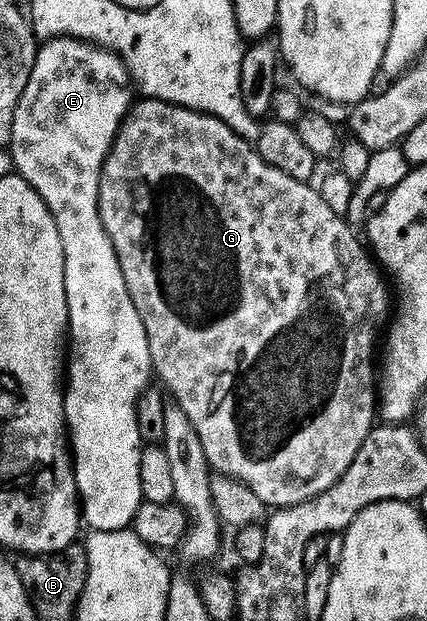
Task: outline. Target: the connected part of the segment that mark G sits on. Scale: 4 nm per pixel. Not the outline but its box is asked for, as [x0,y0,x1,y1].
[99,97,391,509]

